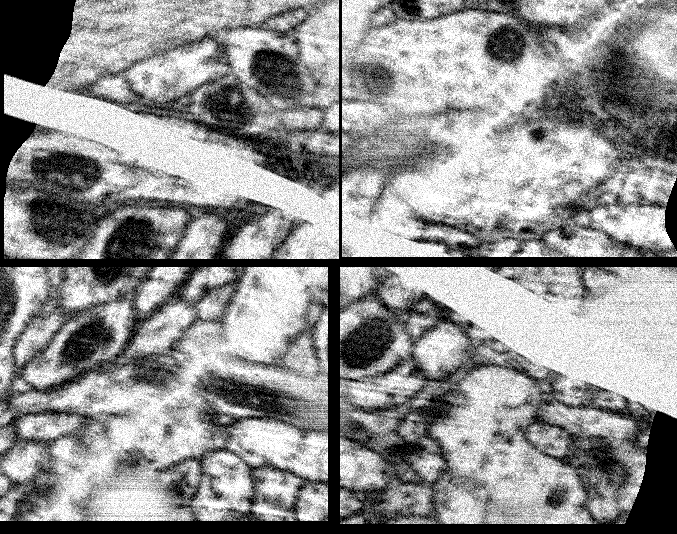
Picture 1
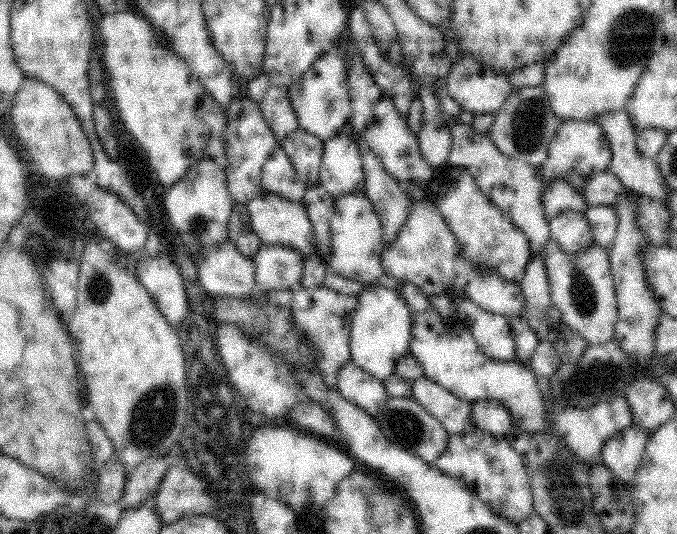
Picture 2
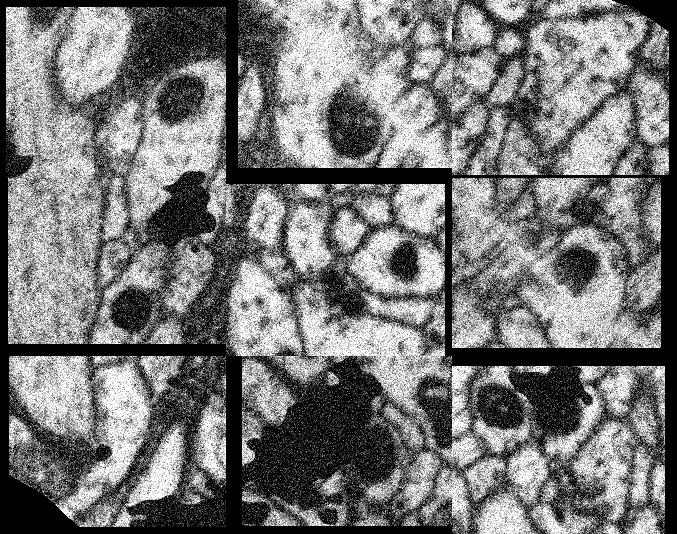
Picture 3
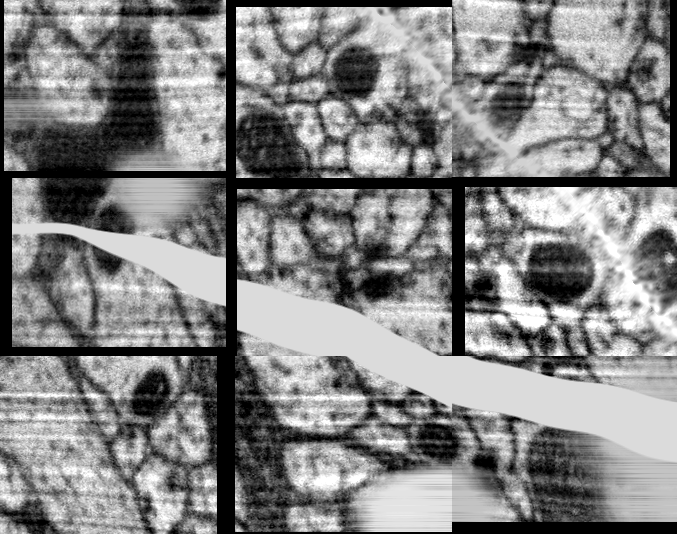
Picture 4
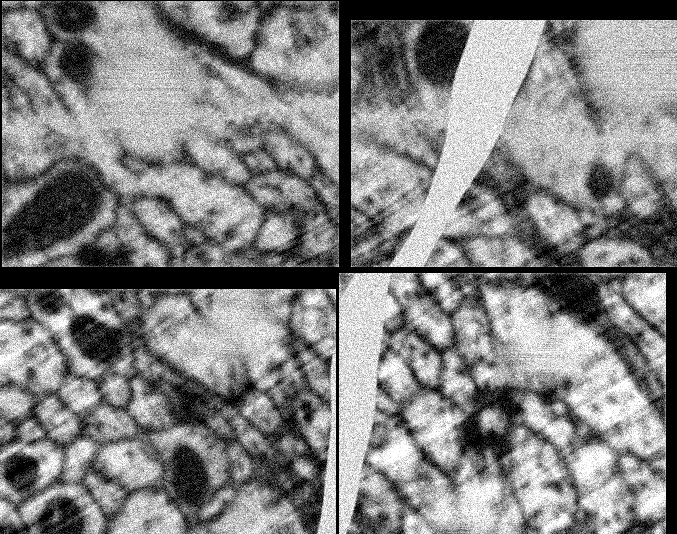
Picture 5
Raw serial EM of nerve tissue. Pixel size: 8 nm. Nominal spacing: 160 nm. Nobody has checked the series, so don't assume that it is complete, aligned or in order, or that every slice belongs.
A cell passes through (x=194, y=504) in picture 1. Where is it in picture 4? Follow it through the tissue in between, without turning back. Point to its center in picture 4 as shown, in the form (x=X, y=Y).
(x=551, y=353)

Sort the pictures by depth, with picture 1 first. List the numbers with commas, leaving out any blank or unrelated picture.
1, 3, 4, 2, 5

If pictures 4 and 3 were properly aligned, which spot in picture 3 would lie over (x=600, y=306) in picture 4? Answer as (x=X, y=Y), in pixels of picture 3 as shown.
(x=505, y=452)

